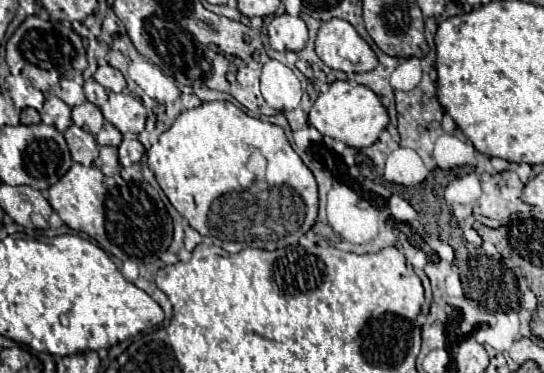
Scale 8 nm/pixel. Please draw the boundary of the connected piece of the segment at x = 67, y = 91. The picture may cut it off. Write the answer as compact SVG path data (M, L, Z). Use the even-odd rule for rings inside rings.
M61 79L59 85L55 87L55 95L59 99L63 99L69 107L75 107L79 103L85 101L85 95L83 95L83 87L71 79Z

